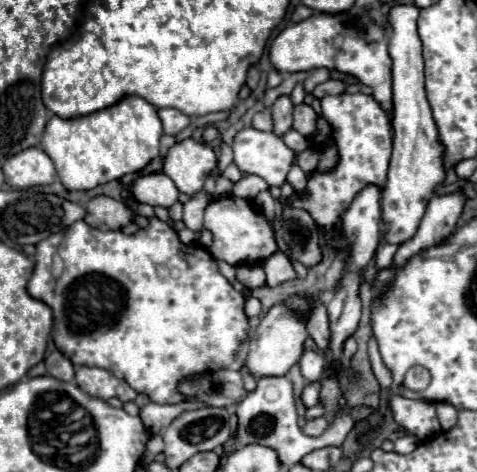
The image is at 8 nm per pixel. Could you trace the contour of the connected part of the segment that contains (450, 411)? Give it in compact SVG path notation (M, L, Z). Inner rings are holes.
M437 402L437 416L443 430L453 428L457 424L457 408L447 402Z

